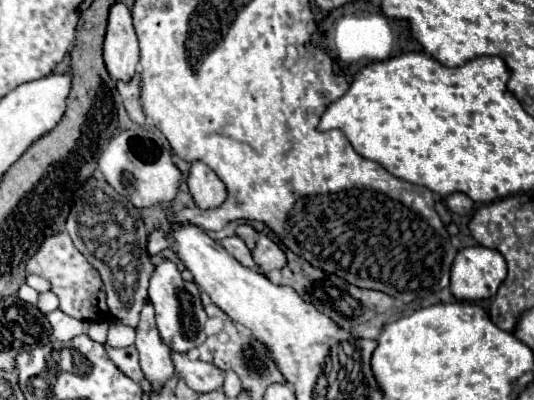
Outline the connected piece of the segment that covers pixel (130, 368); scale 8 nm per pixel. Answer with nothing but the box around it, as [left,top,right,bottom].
[104,344,140,382]

